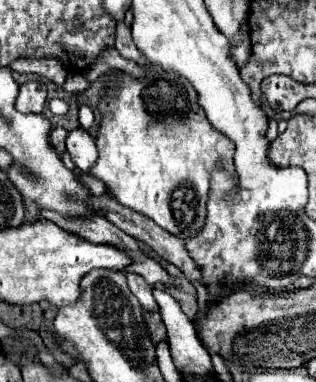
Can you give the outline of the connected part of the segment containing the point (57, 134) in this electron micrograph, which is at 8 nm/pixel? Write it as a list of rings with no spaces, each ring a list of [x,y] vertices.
[[[52,128],[52,132],[50,132],[50,140],[52,140],[52,146],[56,148],[56,152],[58,152],[58,156],[62,156],[64,152],[66,152],[66,146],[64,146],[64,140],[66,140],[68,132],[64,130],[64,128]]]

